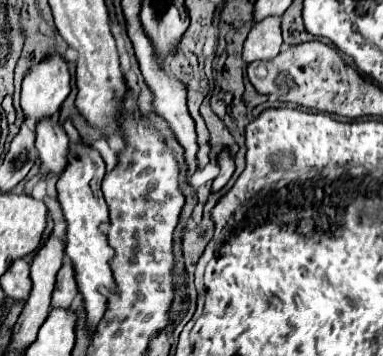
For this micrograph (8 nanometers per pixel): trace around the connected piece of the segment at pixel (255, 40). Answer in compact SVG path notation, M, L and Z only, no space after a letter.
M270 16L262 22L254 24L254 30L250 30L246 42L244 42L244 62L250 64L254 60L270 60L280 52L282 46L282 30L280 30L280 18Z

